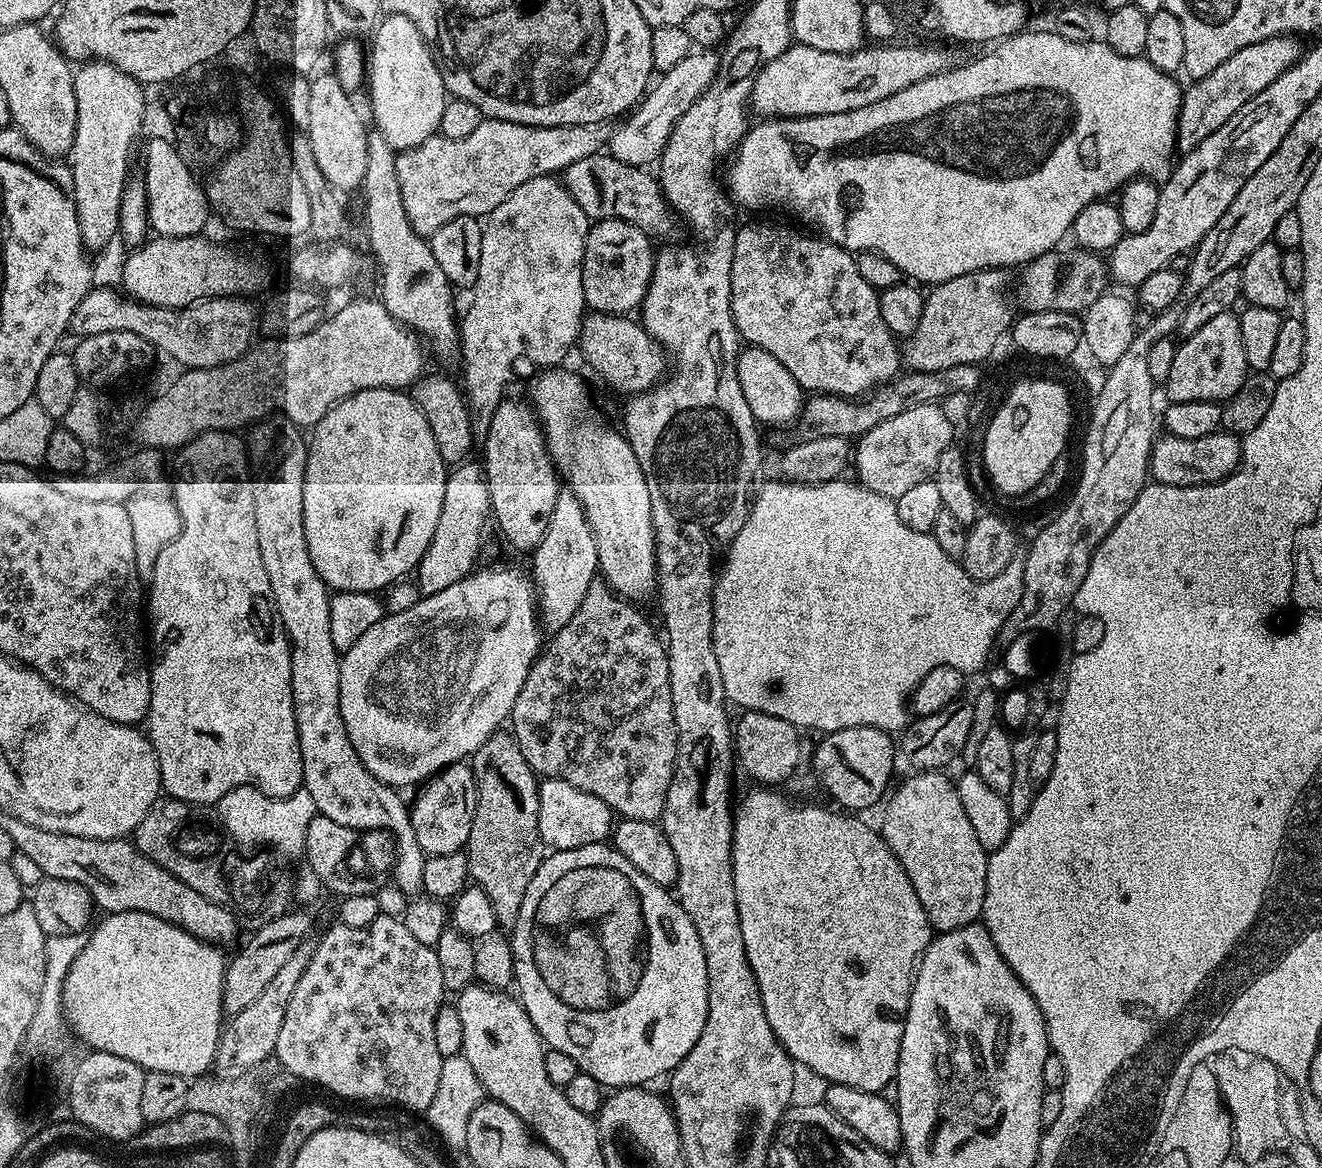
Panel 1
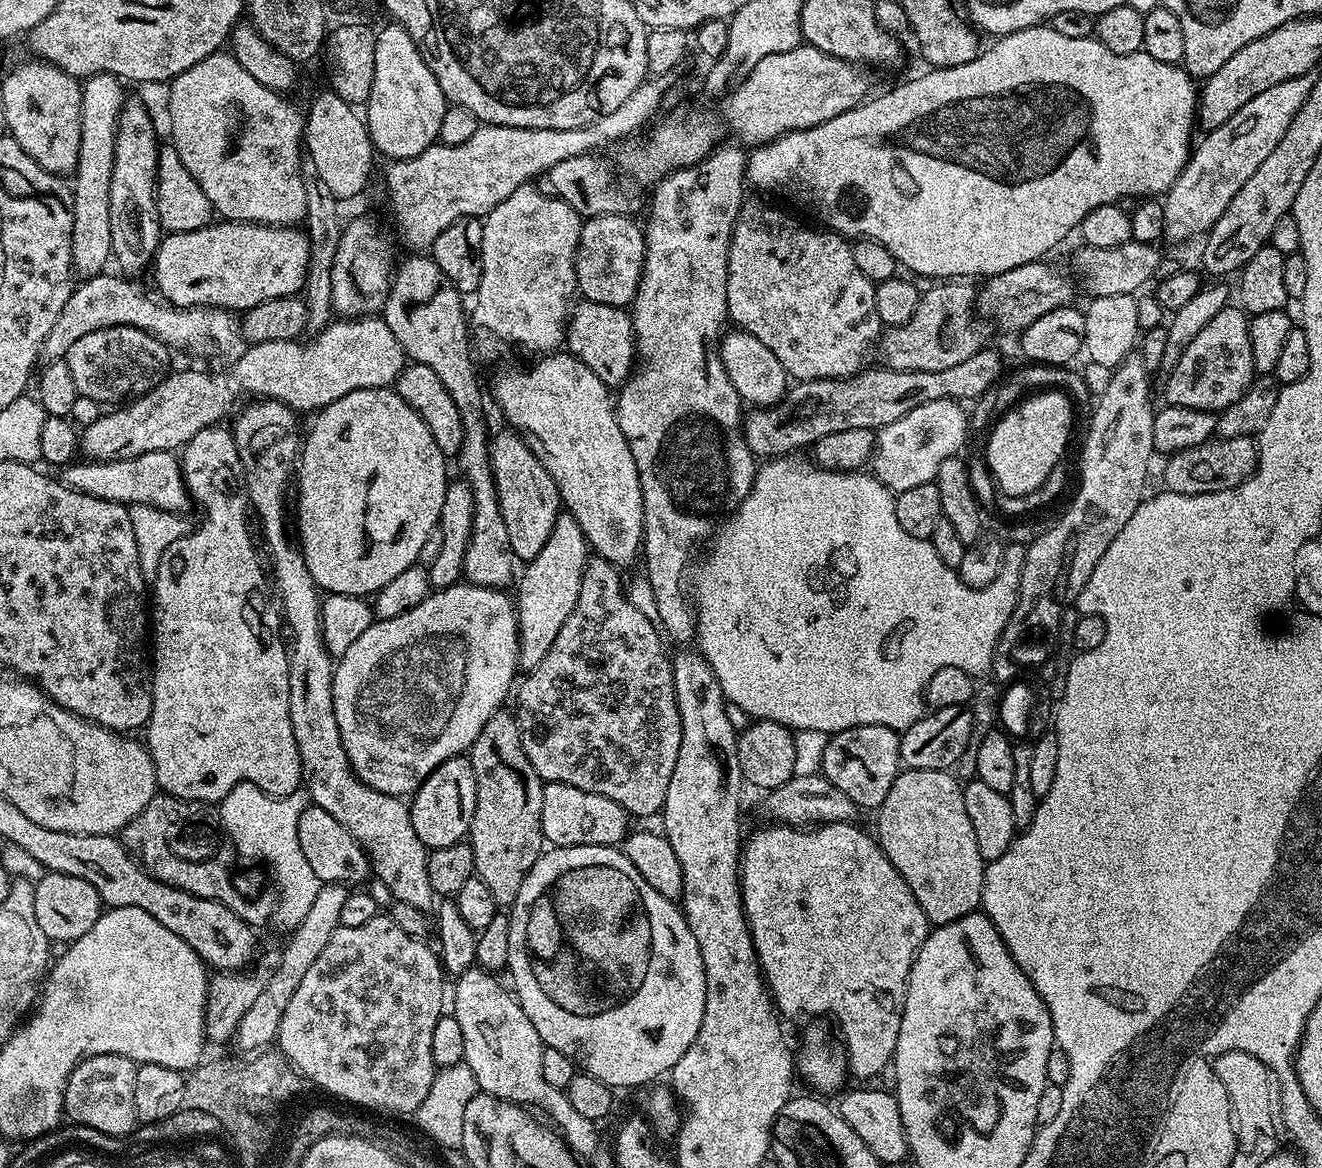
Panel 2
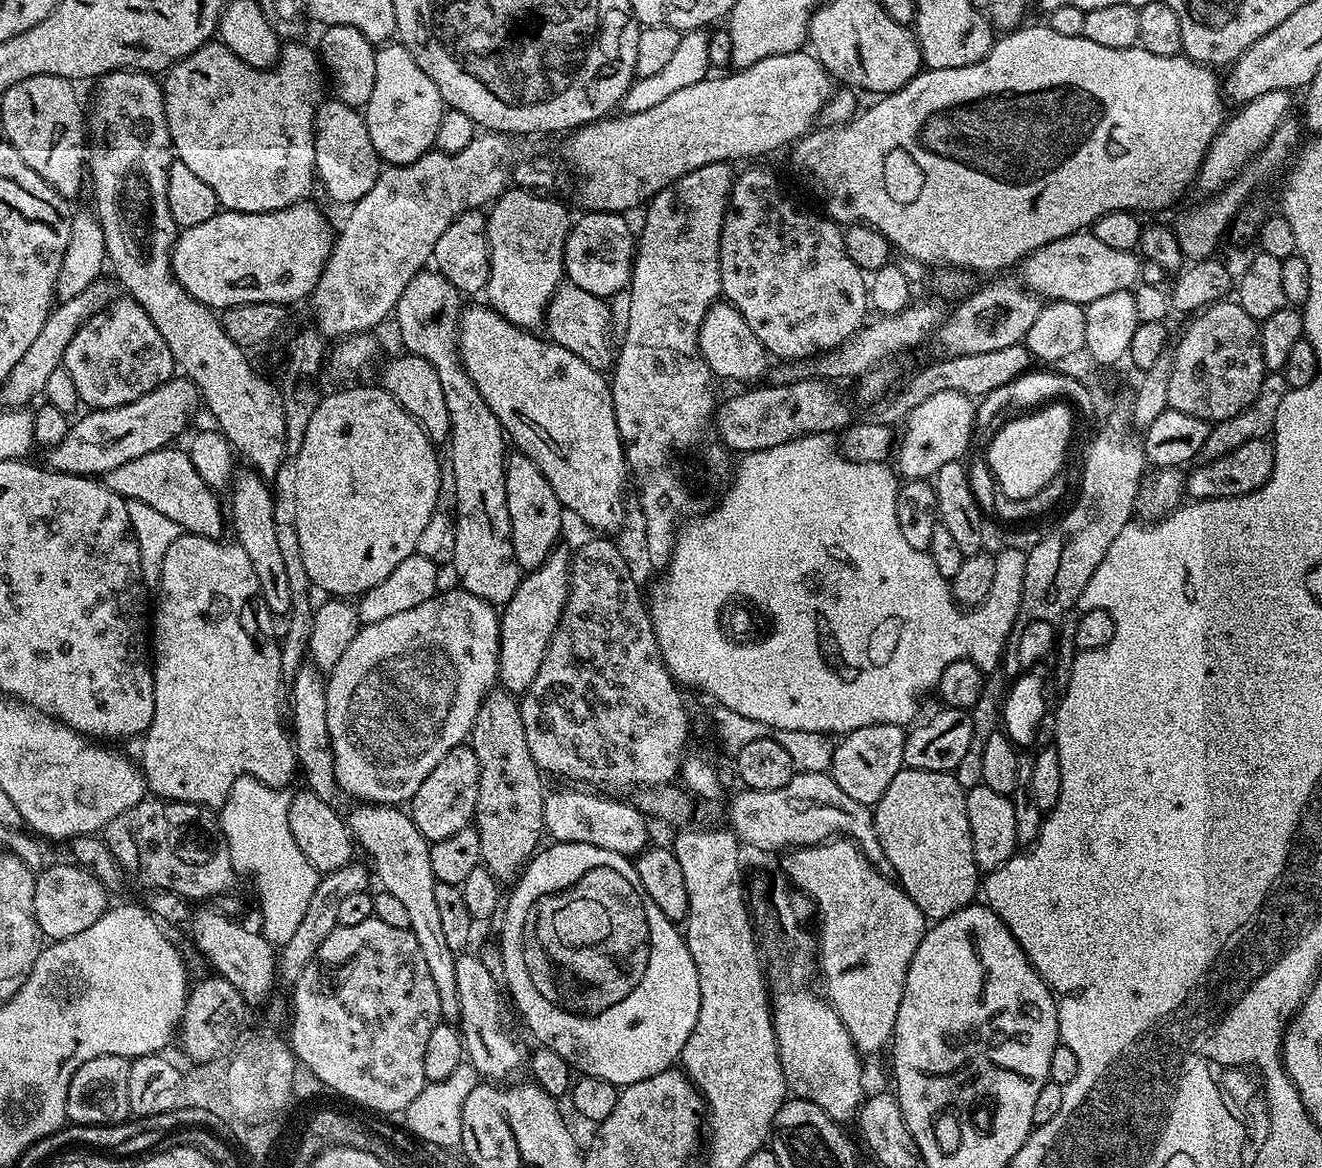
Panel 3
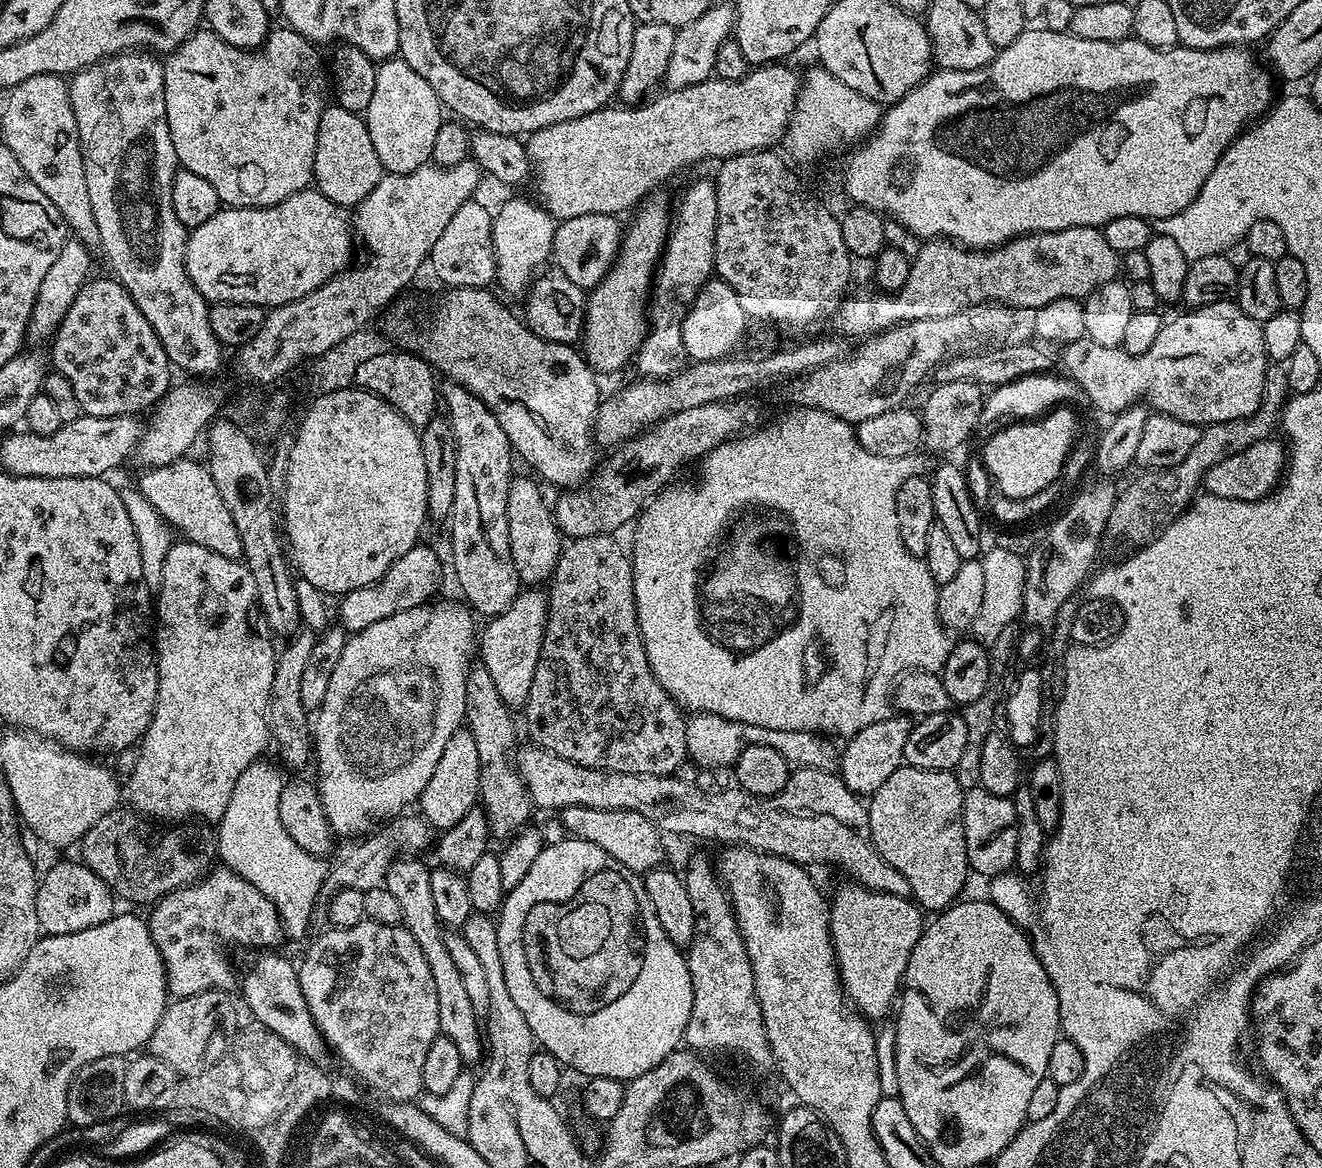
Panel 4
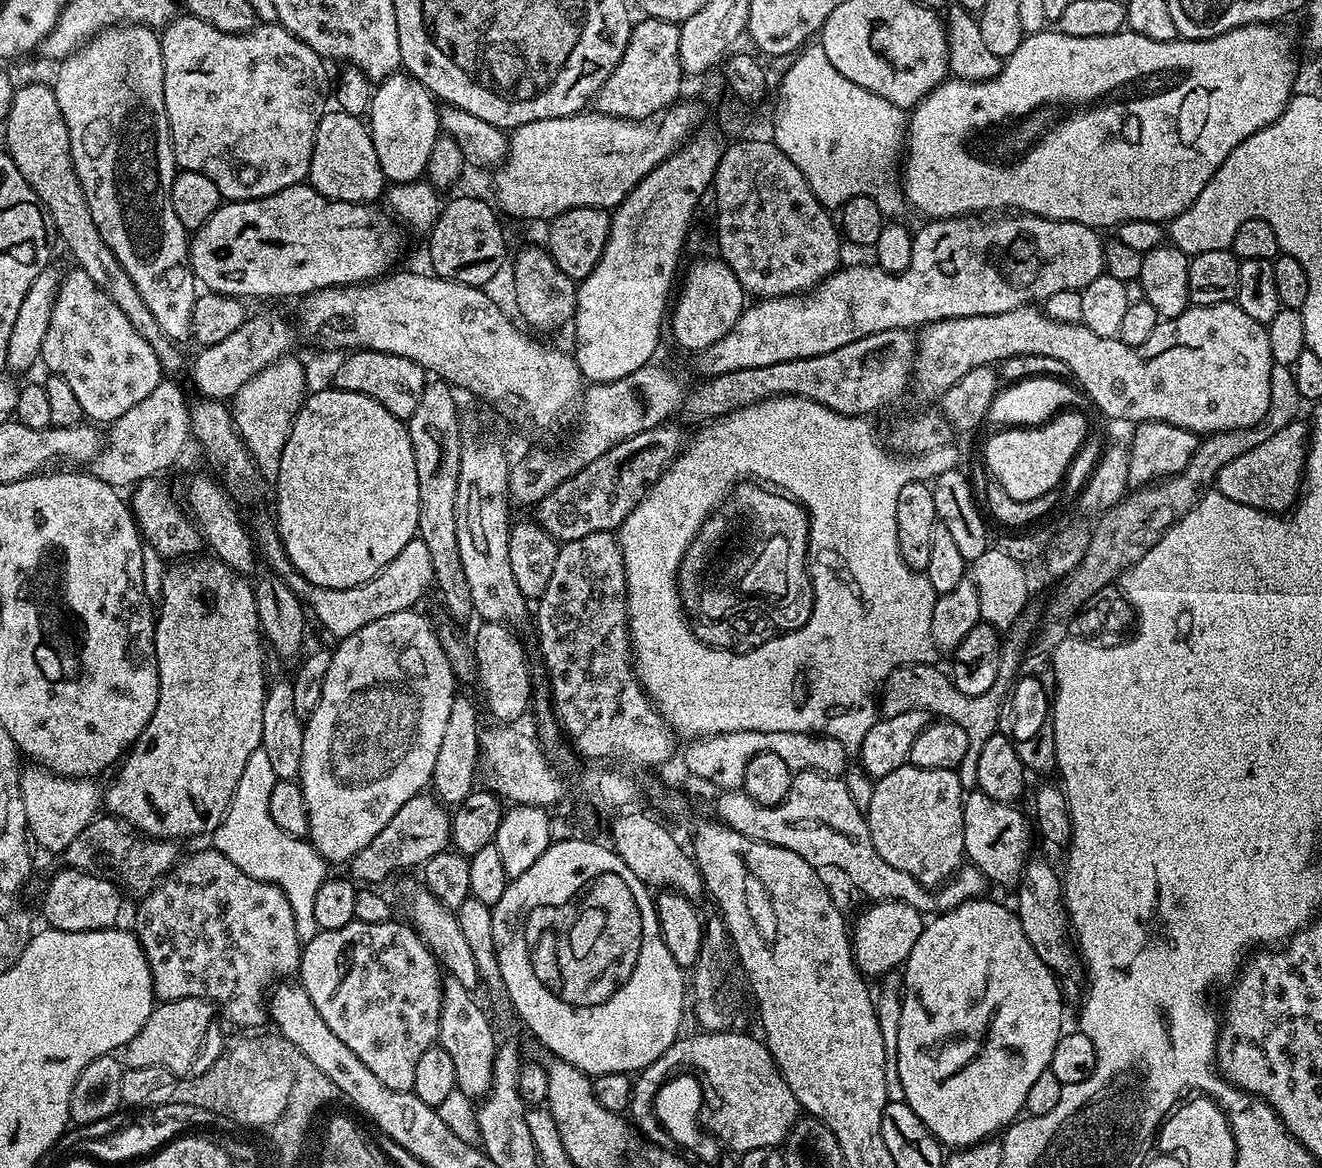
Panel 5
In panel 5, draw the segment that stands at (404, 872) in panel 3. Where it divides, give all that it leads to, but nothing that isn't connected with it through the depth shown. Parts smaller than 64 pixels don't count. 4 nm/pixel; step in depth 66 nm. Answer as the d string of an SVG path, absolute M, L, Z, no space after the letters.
M445 975L443 981L439 1047L444 1048L446 1054L450 1054L450 1058L454 1058L454 1074L458 1091L467 1098L473 1098L473 1096L483 1098L492 1089L492 1075L494 1074L498 1036L495 1036L497 1033L494 1031L493 1021L489 1013L487 1011L484 1013L480 1009L479 1002L472 997L473 989L462 986L458 978L450 975Z

